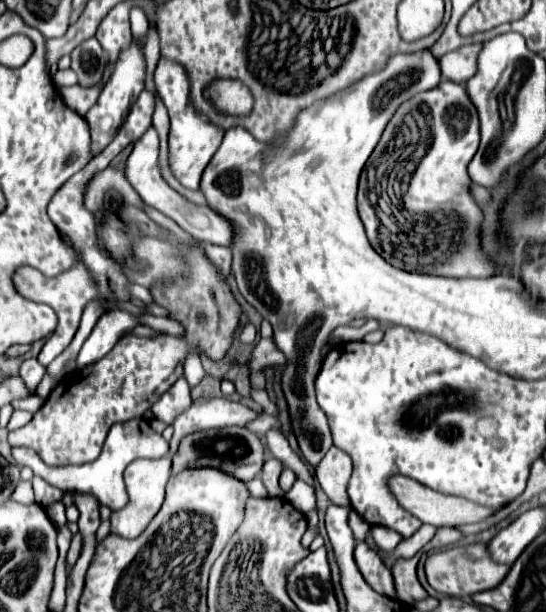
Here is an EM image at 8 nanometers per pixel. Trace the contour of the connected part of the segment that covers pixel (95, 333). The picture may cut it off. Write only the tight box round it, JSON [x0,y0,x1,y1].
[78,311,136,367]

